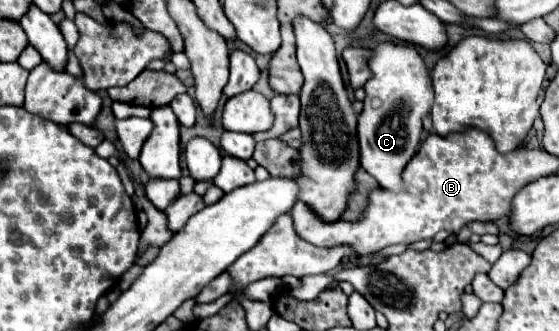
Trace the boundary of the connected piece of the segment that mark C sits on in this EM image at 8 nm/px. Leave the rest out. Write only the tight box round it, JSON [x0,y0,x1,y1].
[358,42,434,192]

